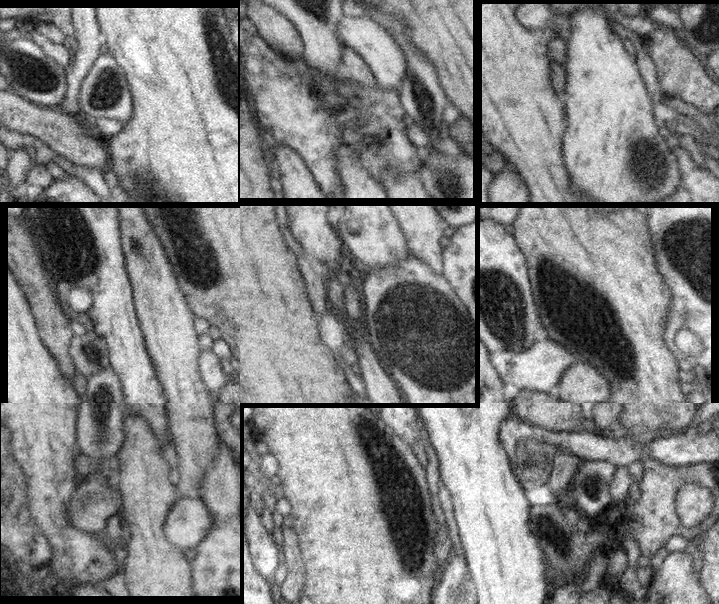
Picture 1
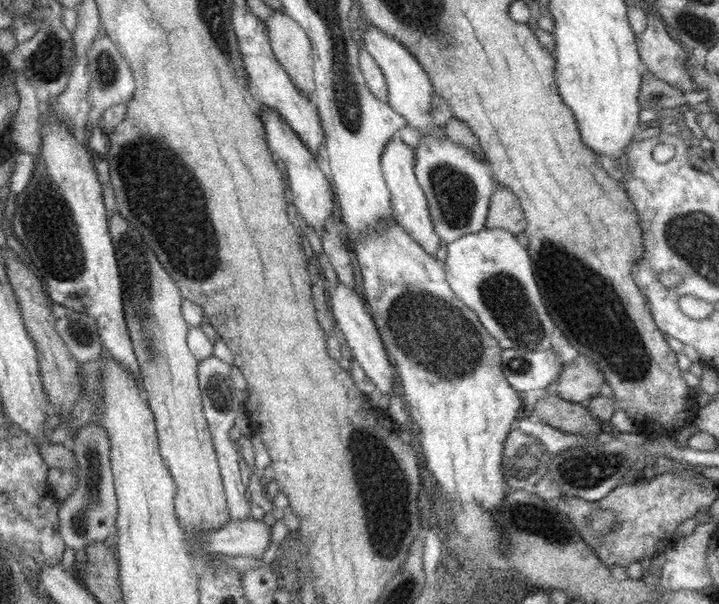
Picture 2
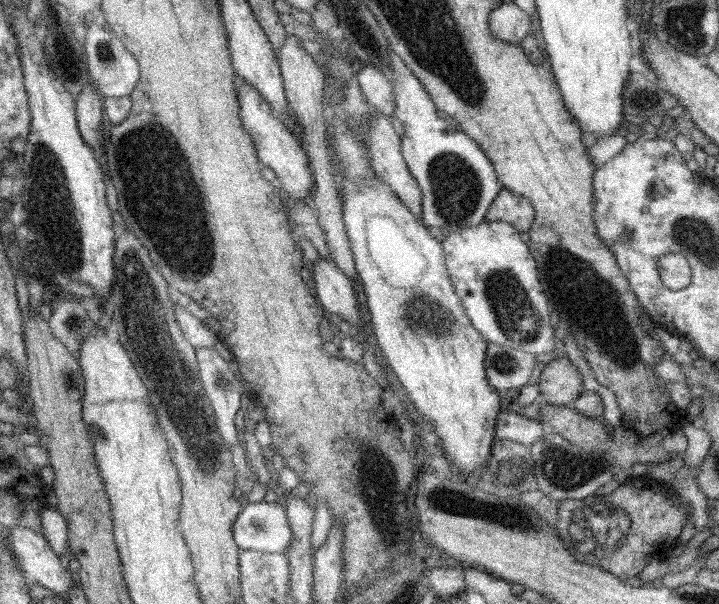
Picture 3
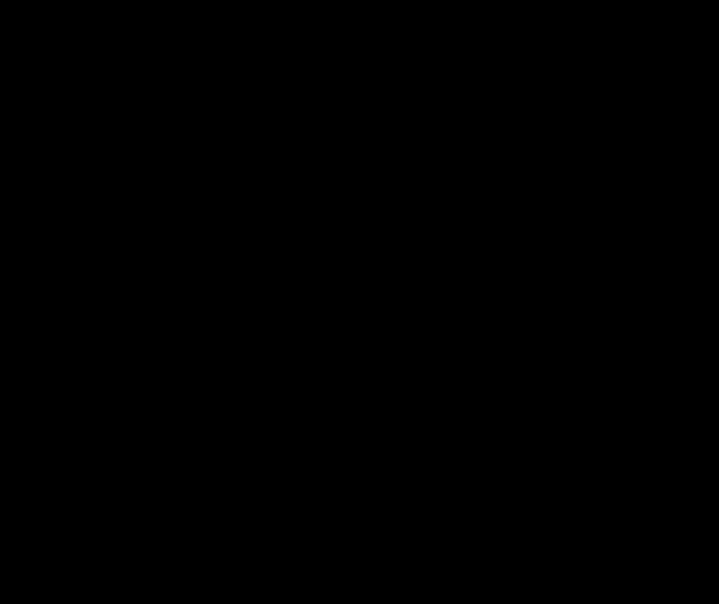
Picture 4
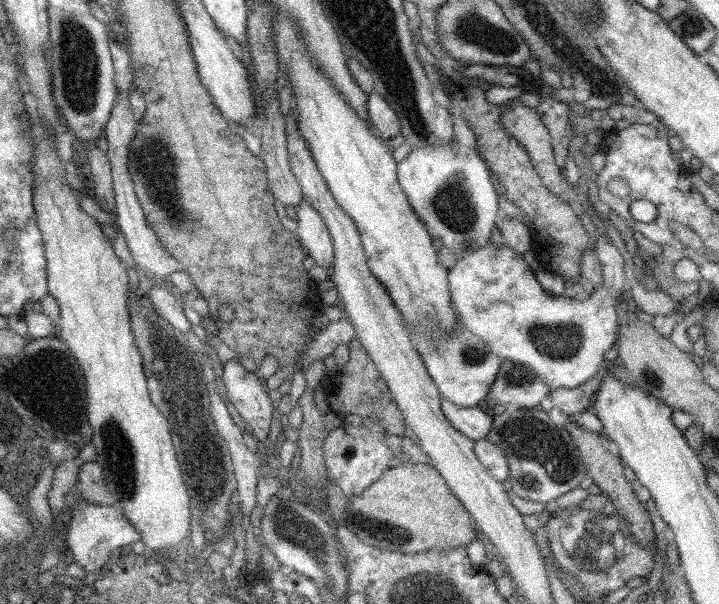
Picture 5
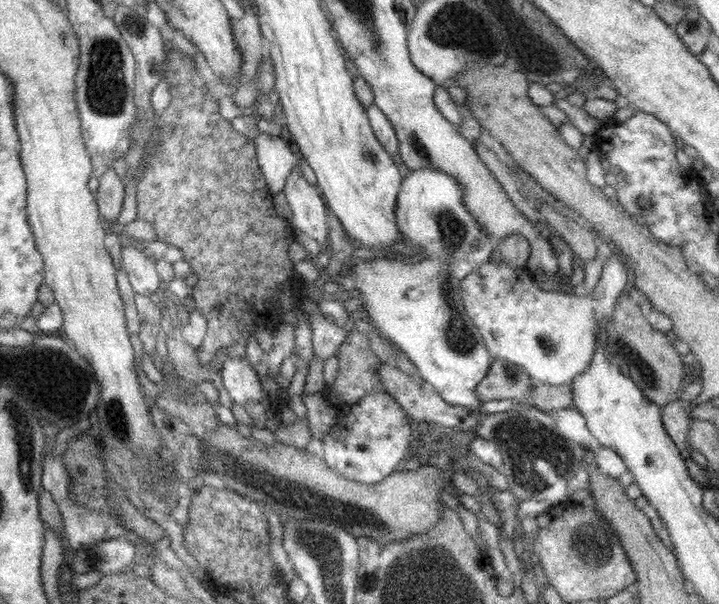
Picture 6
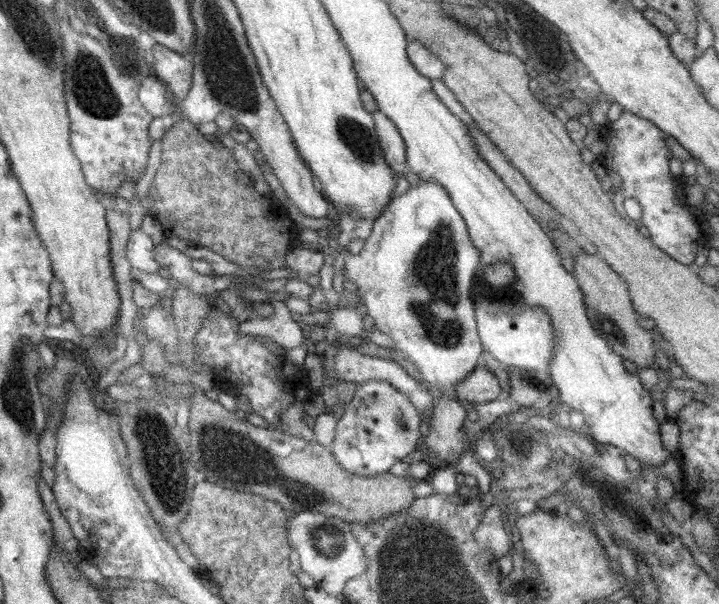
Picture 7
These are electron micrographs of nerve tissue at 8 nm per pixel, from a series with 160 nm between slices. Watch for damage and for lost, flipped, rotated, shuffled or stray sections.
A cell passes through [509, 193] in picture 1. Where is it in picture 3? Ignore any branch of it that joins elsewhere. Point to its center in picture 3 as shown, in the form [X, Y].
[516, 210]

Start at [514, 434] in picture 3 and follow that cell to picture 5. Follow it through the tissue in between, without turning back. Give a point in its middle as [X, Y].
[474, 423]

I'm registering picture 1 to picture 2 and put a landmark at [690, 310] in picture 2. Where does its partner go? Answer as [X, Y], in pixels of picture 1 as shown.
[682, 316]

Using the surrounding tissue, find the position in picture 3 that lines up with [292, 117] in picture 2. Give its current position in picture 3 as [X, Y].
[289, 125]

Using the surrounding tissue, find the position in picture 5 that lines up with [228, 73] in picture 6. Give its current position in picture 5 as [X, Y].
[212, 78]

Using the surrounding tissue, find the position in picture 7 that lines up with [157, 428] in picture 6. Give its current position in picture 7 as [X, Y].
[161, 428]

